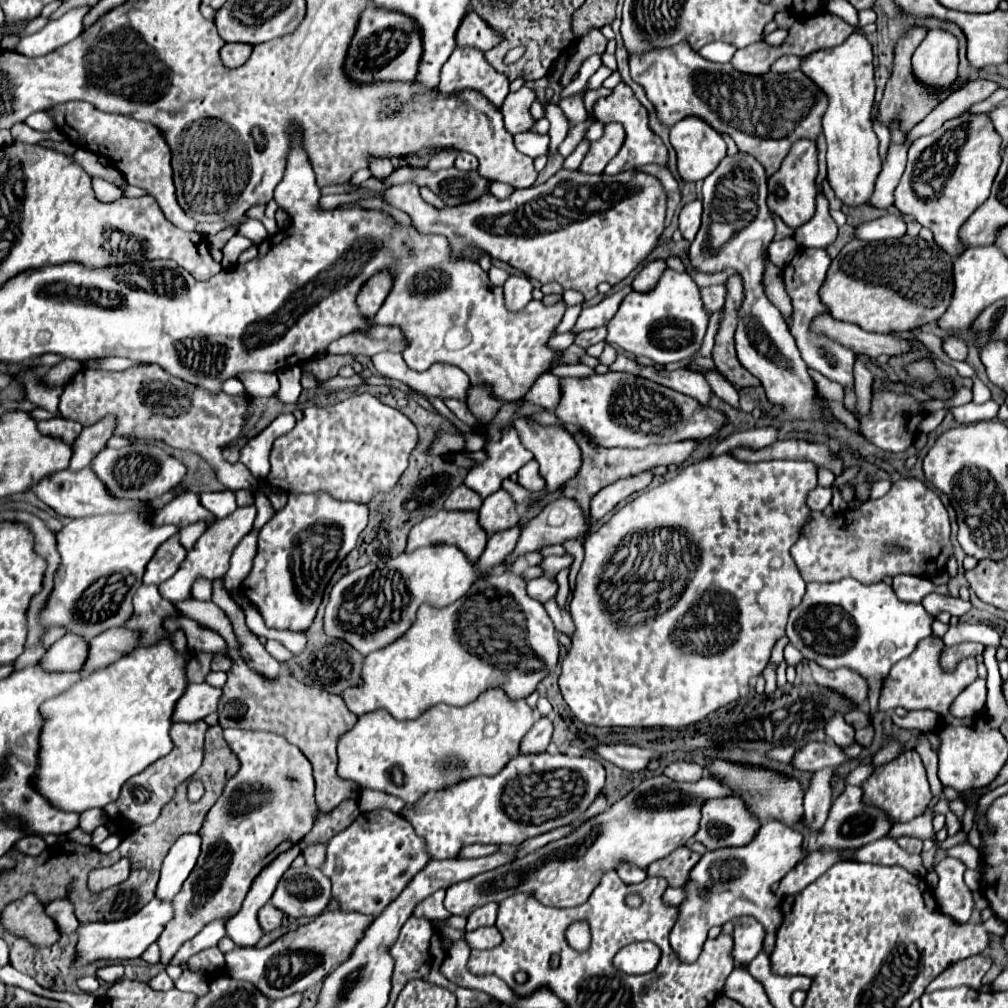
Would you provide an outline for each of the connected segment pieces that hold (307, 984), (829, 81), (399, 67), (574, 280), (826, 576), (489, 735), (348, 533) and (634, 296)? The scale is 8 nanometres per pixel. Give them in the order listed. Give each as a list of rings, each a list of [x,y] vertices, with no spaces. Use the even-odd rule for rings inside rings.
[[[344,909],[324,911],[308,925],[302,925],[296,931],[288,931],[268,947],[232,949],[226,953],[226,971],[234,979],[254,983],[272,1001],[292,993],[308,991],[320,983],[336,965],[350,957],[354,945],[360,941],[362,933],[366,933],[372,919],[374,917],[366,917],[364,913],[350,913]]]
[[[852,33],[840,47],[816,51],[802,61],[802,73],[806,73],[830,99],[830,105],[824,115],[824,135],[828,141],[828,183],[834,189],[836,197],[844,205],[862,205],[870,199],[874,191],[874,181],[880,173],[880,155],[878,155],[878,137],[872,131],[872,109],[874,109],[874,67],[872,67],[872,45],[864,35]]]
[[[368,5],[360,17],[358,31],[352,39],[346,59],[346,73],[358,83],[370,81],[414,81],[418,73],[418,61],[422,61],[422,35],[418,23],[404,13],[378,9]]]
[[[560,169],[544,185],[518,189],[506,199],[496,199],[494,195],[478,197],[470,205],[456,205],[446,209],[434,209],[428,205],[412,181],[392,185],[384,199],[410,215],[414,227],[421,233],[442,233],[450,239],[456,255],[462,255],[466,245],[480,247],[490,253],[492,259],[500,259],[514,269],[522,271],[526,277],[544,283],[558,281],[564,289],[576,289],[584,299],[596,297],[596,285],[608,281],[612,285],[626,279],[650,253],[660,245],[666,217],[666,191],[656,177],[646,173],[618,173],[618,175],[586,175],[582,171]]]
[[[914,477],[894,481],[892,489],[884,497],[868,499],[862,505],[862,509],[834,513],[832,517],[812,511],[804,529],[800,529],[798,541],[792,547],[792,557],[806,583],[810,581],[830,583],[830,581],[840,581],[844,577],[852,577],[858,579],[860,583],[872,585],[882,581],[884,577],[896,577],[902,573],[932,579],[946,568],[952,553],[954,549],[950,541],[948,511],[942,505],[940,497]]]
[[[498,687],[486,689],[472,705],[452,707],[452,705],[434,705],[426,713],[422,713],[414,721],[396,721],[386,713],[386,709],[378,709],[366,713],[358,719],[356,727],[344,733],[338,741],[338,775],[344,779],[352,779],[360,783],[364,789],[384,791],[388,795],[396,795],[406,803],[418,801],[430,791],[442,791],[458,781],[476,777],[476,775],[496,775],[500,769],[514,759],[520,751],[520,739],[534,725],[534,711],[528,707],[526,699],[510,701]]]
[[[290,493],[284,509],[276,511],[274,517],[260,529],[258,535],[258,553],[254,557],[254,567],[250,575],[242,581],[242,593],[258,605],[260,615],[264,617],[266,627],[282,629],[282,631],[308,631],[316,611],[322,601],[322,593],[338,569],[340,561],[356,547],[356,541],[362,529],[368,523],[368,507],[350,501],[338,501],[328,493]]]
[[[666,269],[656,289],[648,293],[632,291],[624,297],[618,313],[610,319],[606,341],[620,345],[632,355],[644,355],[666,365],[694,357],[704,341],[708,329],[708,311],[704,307],[700,287],[688,273]]]

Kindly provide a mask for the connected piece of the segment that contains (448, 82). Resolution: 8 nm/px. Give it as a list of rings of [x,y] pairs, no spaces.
[[[458,47],[444,63],[438,89],[442,93],[458,93],[462,89],[476,89],[484,93],[496,107],[502,105],[510,81],[500,75],[476,47]]]

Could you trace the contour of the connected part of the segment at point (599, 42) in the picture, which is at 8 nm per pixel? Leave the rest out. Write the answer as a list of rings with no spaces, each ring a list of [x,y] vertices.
[[[592,29],[592,31],[588,31],[584,37],[580,37],[580,41],[578,41],[578,53],[576,53],[574,57],[570,57],[568,71],[566,71],[564,79],[562,79],[562,85],[566,87],[566,85],[570,83],[572,75],[578,71],[580,63],[582,63],[588,55],[592,55],[592,53],[604,53],[606,43],[608,43],[608,41],[606,41],[606,37],[600,33],[600,29]]]

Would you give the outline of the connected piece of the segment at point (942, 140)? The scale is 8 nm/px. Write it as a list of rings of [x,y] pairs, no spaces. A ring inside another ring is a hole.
[[[962,113],[954,119],[948,119],[940,129],[936,129],[930,135],[924,135],[914,141],[914,145],[908,151],[908,165],[900,179],[900,185],[896,187],[896,209],[904,215],[912,215],[922,227],[928,227],[934,233],[934,241],[954,259],[958,259],[966,245],[960,241],[958,231],[962,223],[990,197],[990,189],[994,183],[994,177],[1000,167],[1000,135],[992,127],[990,119],[986,115],[970,115]],[[914,183],[918,183],[918,195],[914,191]]]

